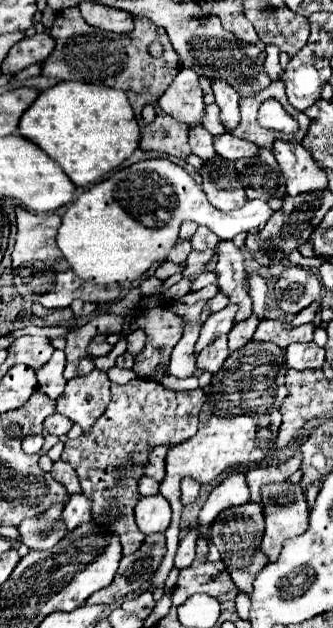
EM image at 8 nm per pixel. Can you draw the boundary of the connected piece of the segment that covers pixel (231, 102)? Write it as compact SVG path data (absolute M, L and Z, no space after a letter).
M213 81L211 85L213 85L213 93L215 93L215 103L221 109L219 119L227 131L233 131L239 123L239 95L225 81Z

